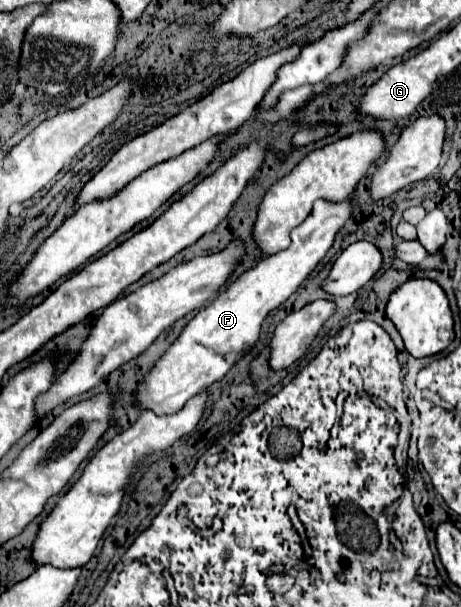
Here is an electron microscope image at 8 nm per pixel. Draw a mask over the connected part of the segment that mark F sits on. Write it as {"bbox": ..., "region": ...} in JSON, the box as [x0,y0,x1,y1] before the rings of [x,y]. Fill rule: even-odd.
{"bbox":[136,194,354,414],"region":[[[350,194],[348,198],[344,198],[340,202],[316,200],[314,208],[312,208],[312,214],[298,228],[292,230],[292,242],[290,242],[288,248],[260,260],[256,268],[240,274],[238,280],[232,282],[226,292],[222,292],[218,298],[214,298],[212,304],[208,304],[204,310],[200,310],[186,324],[180,338],[162,354],[162,358],[156,362],[154,370],[146,374],[144,384],[138,388],[138,394],[136,394],[138,406],[140,408],[150,408],[156,414],[172,414],[172,412],[180,410],[186,404],[186,400],[190,400],[194,396],[194,392],[200,392],[202,388],[210,386],[212,382],[222,380],[226,376],[226,372],[256,346],[256,342],[260,338],[260,332],[262,332],[264,318],[272,310],[276,310],[280,304],[284,304],[302,286],[302,282],[316,270],[320,260],[332,248],[336,234],[352,218],[352,212],[354,212],[354,194]]]}

